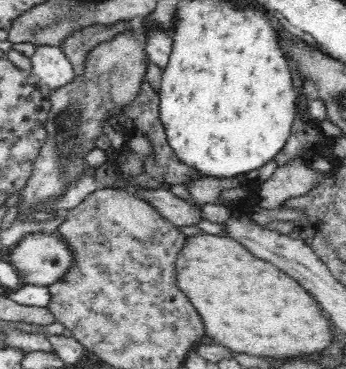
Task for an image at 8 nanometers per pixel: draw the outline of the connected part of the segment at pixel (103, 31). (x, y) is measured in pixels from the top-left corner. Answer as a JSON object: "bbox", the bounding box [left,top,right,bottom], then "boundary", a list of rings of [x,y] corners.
{"bbox":[59,20,133,77],"boundary":[[[121,20],[111,25],[87,26],[70,33],[59,47],[72,64],[73,72],[82,77],[85,74],[86,54],[94,46],[112,40],[116,34],[132,30],[133,24],[127,20]]]}

